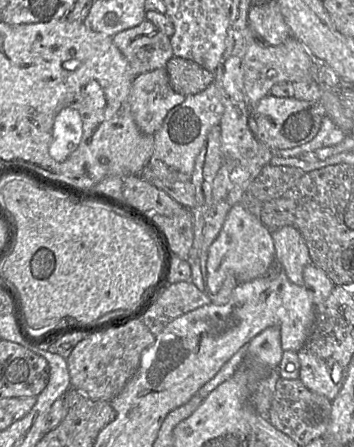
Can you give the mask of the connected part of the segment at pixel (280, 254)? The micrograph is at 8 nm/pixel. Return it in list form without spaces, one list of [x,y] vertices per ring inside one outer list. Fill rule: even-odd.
[[[284,226],[272,233],[276,262],[289,280],[303,285],[303,269],[311,264],[309,249],[298,229]]]

